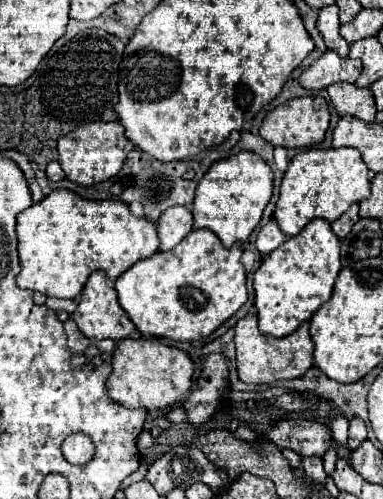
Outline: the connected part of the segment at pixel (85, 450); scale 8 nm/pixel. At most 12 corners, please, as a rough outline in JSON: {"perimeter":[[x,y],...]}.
{"perimeter":[[78,432],[62,442],[68,462],[84,465],[94,456],[89,436]]}

